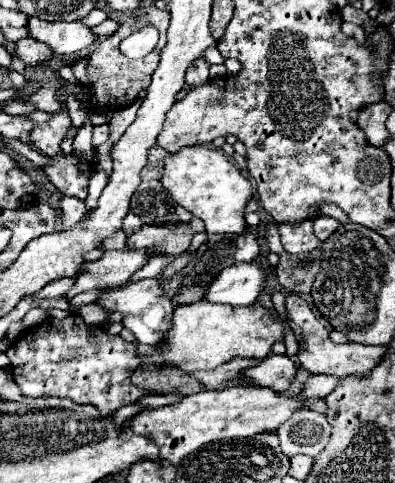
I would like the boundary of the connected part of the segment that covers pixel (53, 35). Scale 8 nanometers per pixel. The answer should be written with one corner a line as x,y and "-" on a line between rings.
30,17
26,29
32,39
46,43
56,55
62,55
62,57
68,57
70,53
86,51
96,39
90,27
78,21
74,23
42,21
38,17

